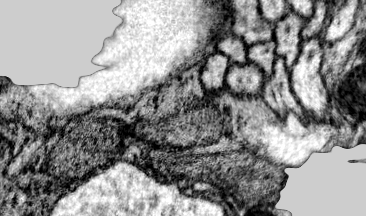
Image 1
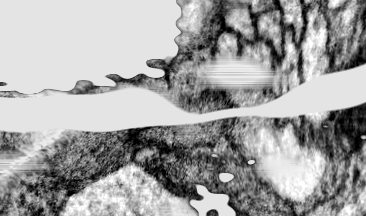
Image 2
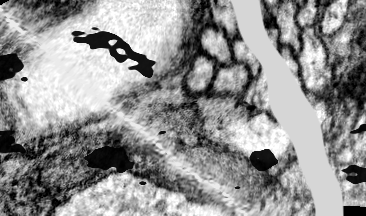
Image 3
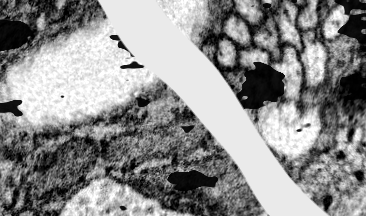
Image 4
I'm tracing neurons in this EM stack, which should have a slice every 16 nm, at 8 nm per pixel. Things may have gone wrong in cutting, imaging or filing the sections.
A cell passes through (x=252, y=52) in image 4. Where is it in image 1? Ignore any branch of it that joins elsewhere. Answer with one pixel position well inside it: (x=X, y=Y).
(x=247, y=79)

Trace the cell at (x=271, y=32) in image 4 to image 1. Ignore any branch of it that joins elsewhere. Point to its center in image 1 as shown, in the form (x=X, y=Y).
(x=263, y=53)

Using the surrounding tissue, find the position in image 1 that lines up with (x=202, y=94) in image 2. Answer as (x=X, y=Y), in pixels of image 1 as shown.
(x=189, y=105)

